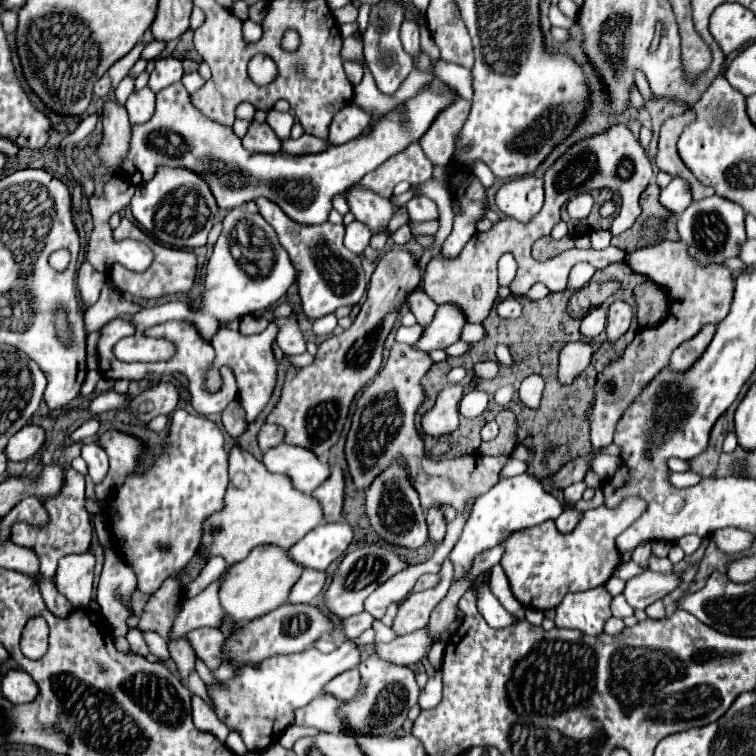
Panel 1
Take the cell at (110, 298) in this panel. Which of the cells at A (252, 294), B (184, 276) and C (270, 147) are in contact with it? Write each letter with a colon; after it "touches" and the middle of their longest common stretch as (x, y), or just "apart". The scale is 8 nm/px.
A: touches (129, 313)
B: touches (113, 286)
C: apart

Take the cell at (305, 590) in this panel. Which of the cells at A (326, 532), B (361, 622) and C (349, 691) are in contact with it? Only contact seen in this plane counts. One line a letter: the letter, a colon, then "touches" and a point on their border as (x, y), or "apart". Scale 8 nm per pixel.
A: touches (315, 568)
B: apart
C: apart

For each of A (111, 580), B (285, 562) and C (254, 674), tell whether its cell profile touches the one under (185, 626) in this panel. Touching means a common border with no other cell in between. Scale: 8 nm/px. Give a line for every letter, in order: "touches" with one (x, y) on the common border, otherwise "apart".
A: apart
B: touches (220, 587)
C: apart

